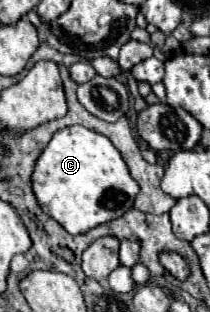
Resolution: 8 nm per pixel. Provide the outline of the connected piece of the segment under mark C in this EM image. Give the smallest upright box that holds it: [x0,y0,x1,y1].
[31,125,139,235]

